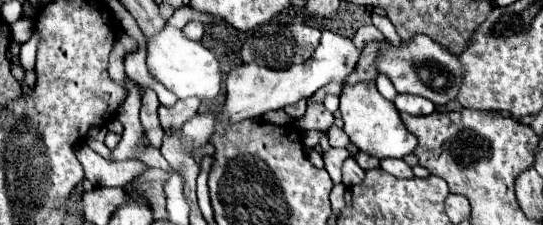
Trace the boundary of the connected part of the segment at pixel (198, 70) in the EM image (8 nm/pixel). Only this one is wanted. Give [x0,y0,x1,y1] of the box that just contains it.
[146,25,222,103]

